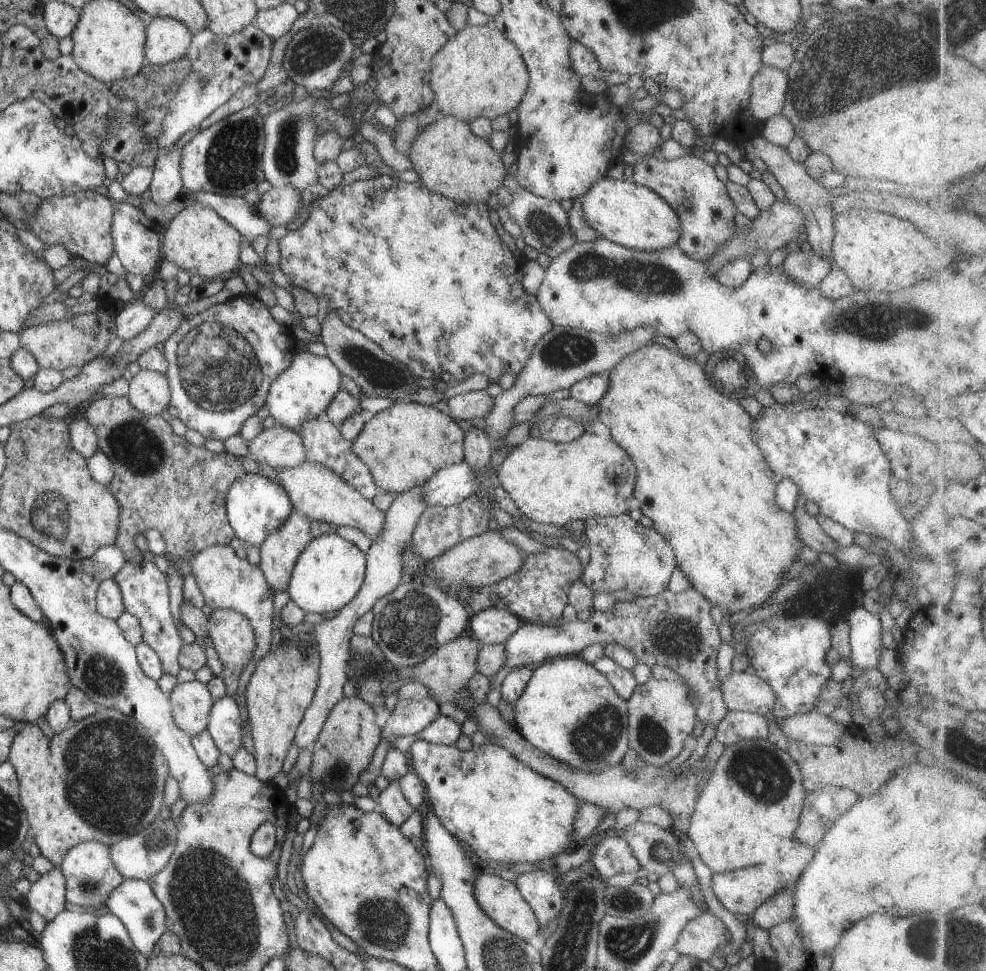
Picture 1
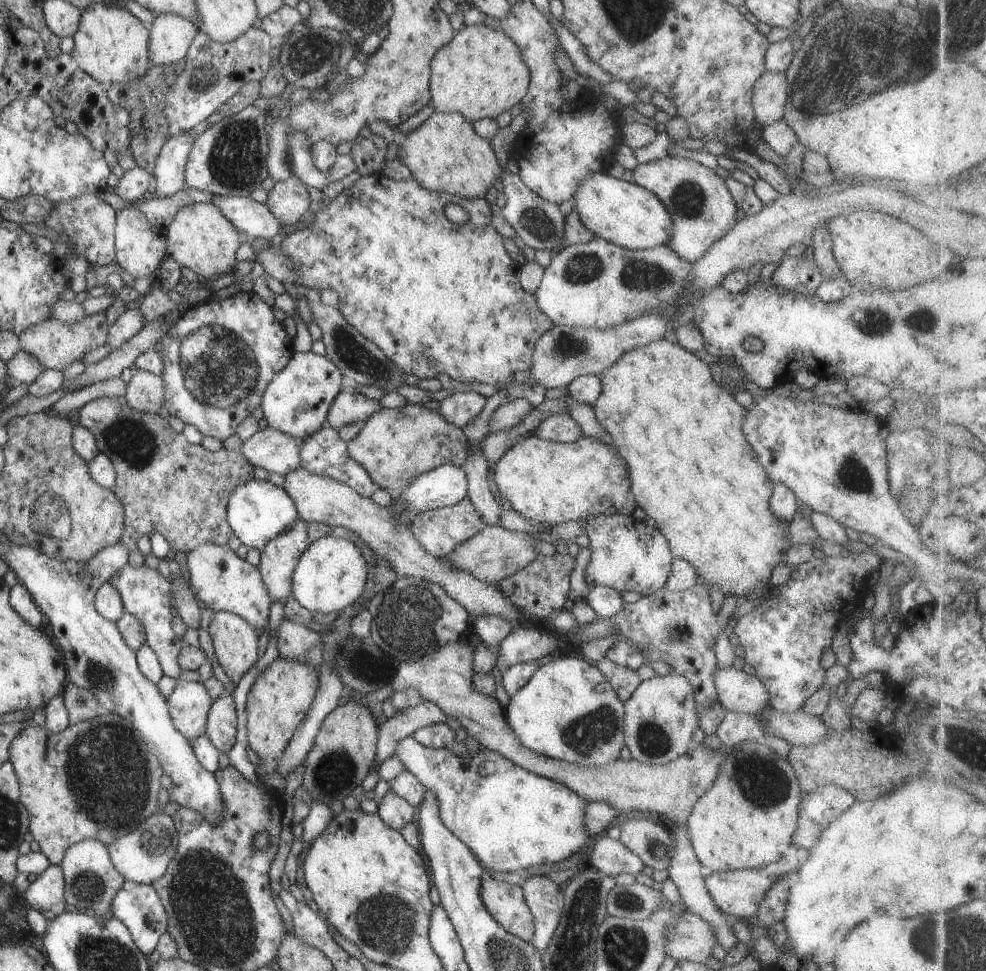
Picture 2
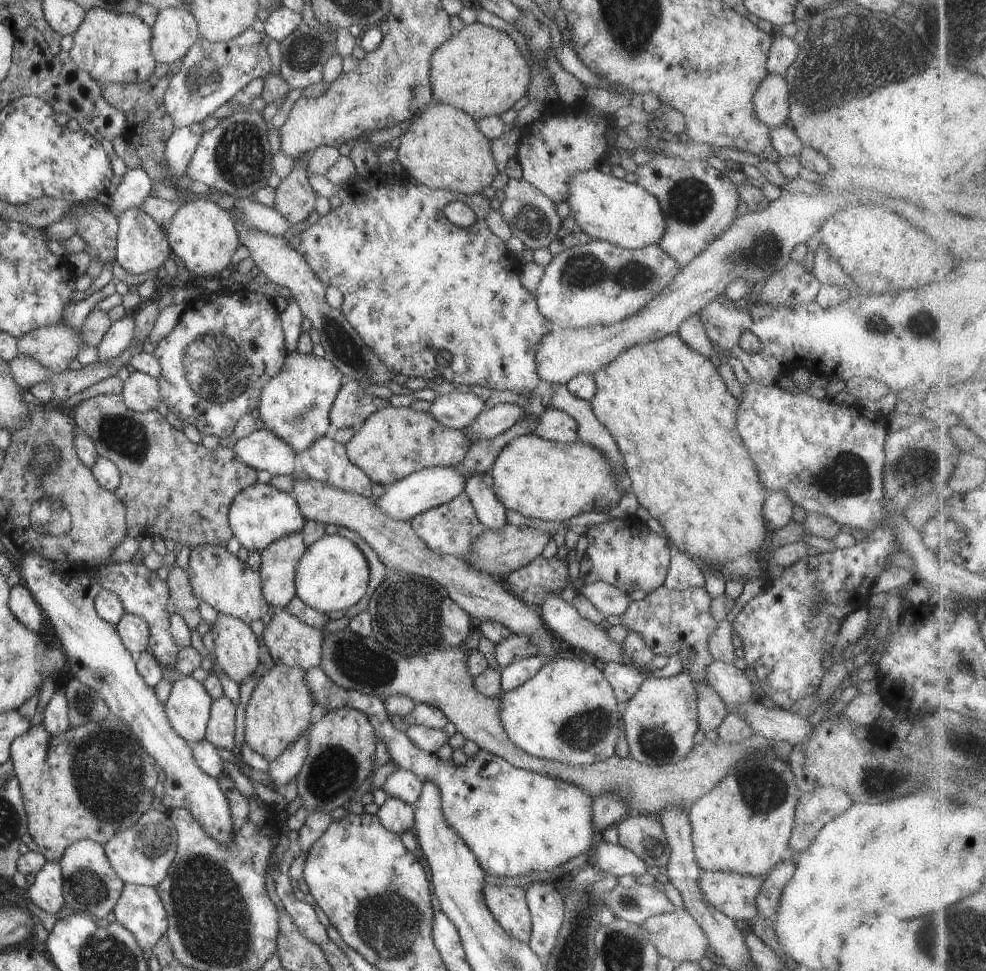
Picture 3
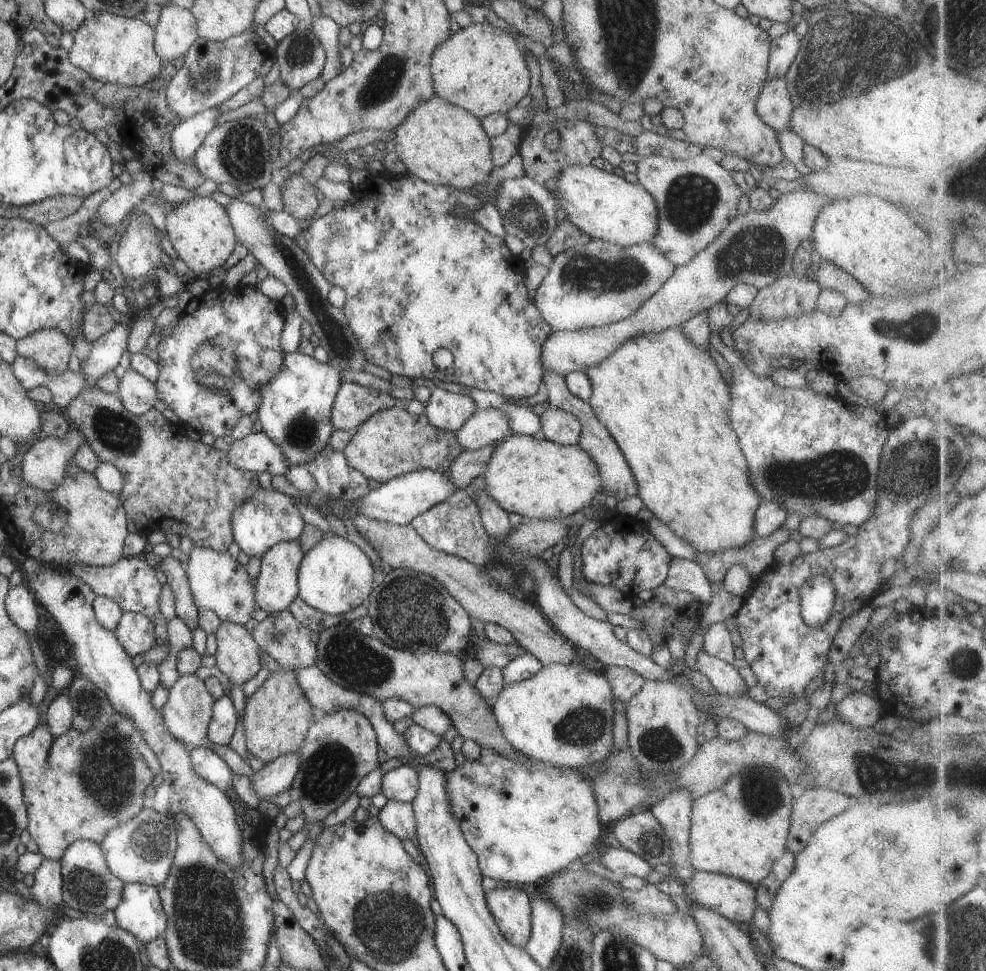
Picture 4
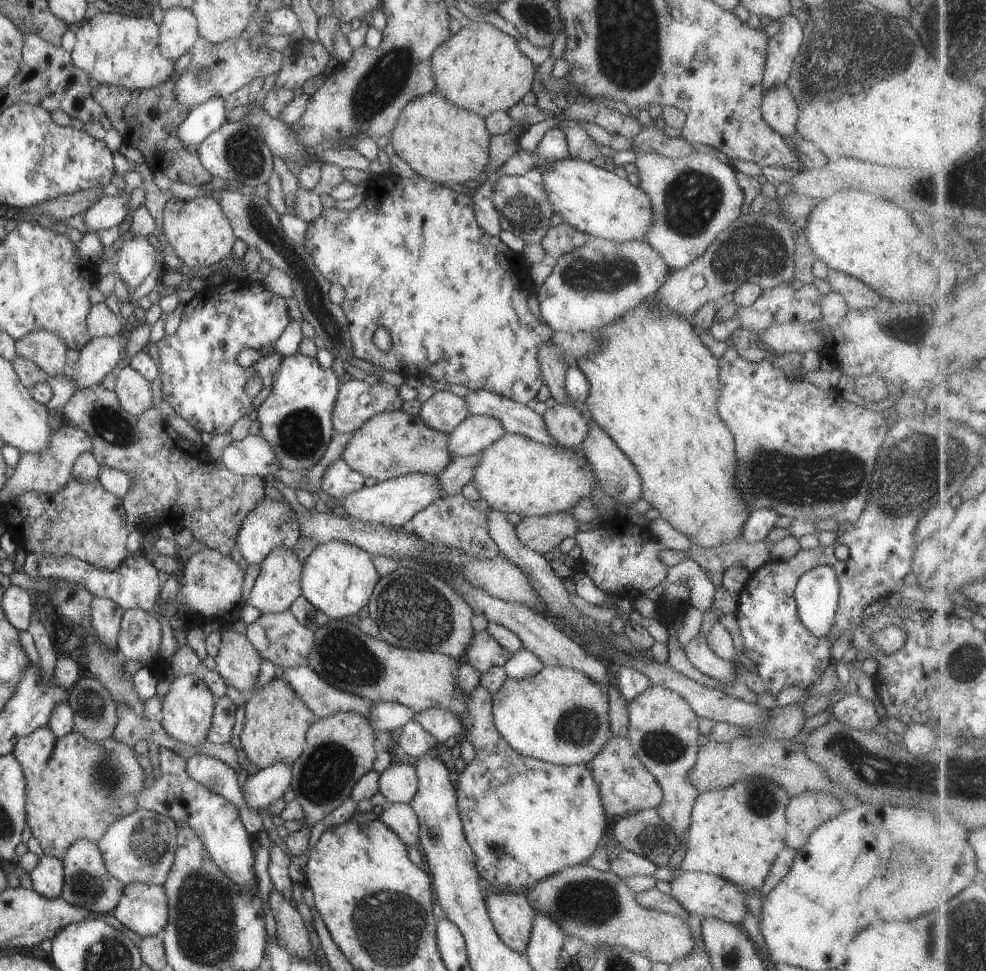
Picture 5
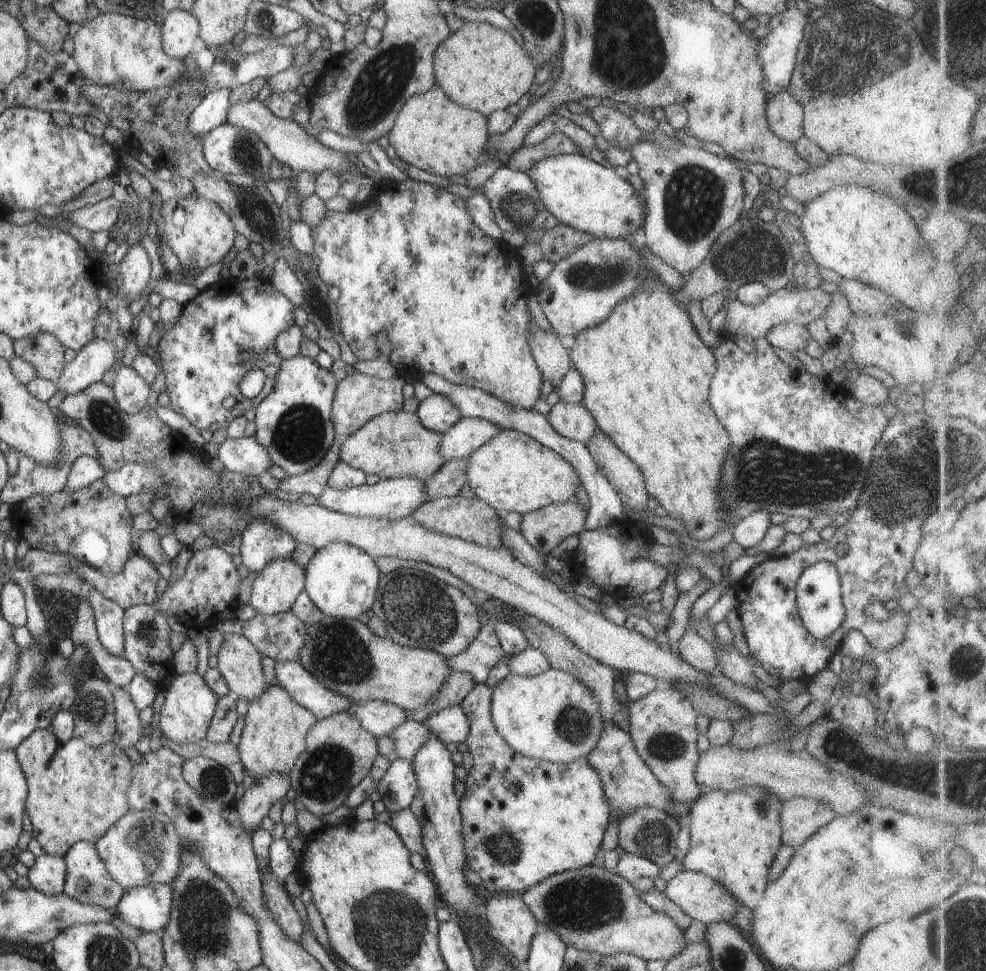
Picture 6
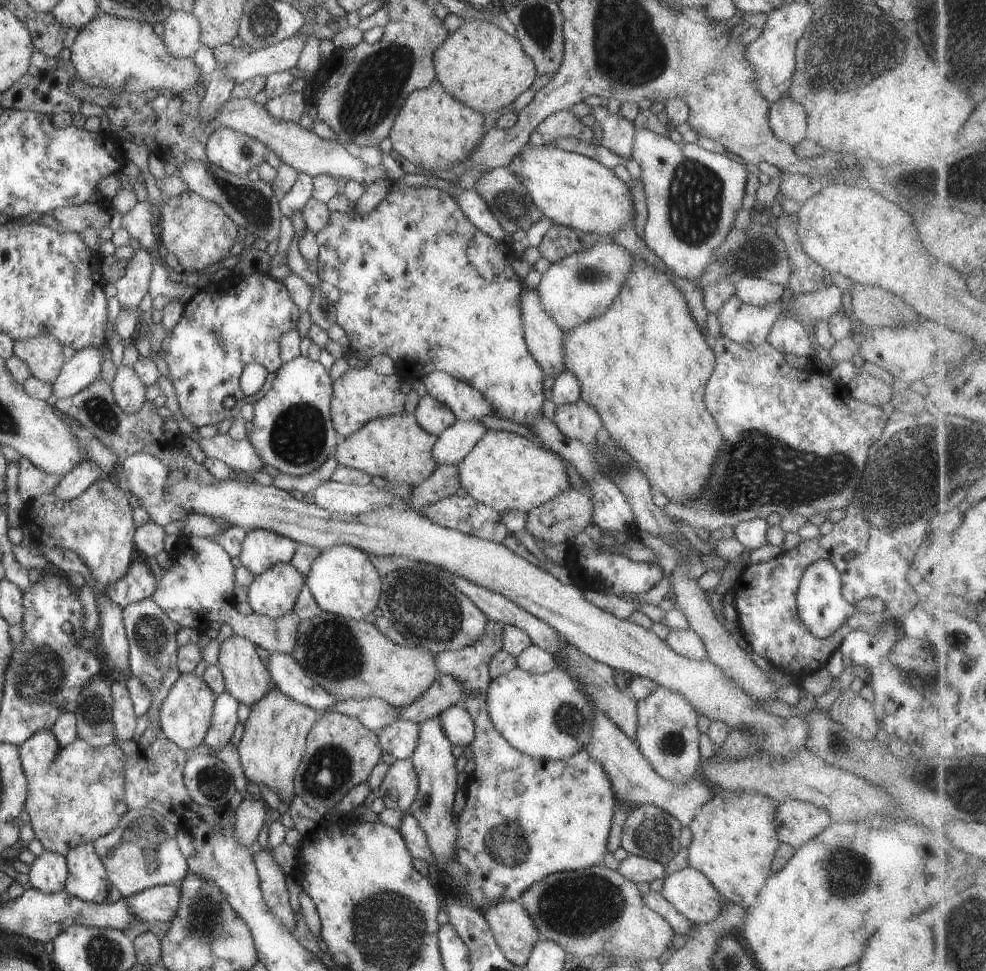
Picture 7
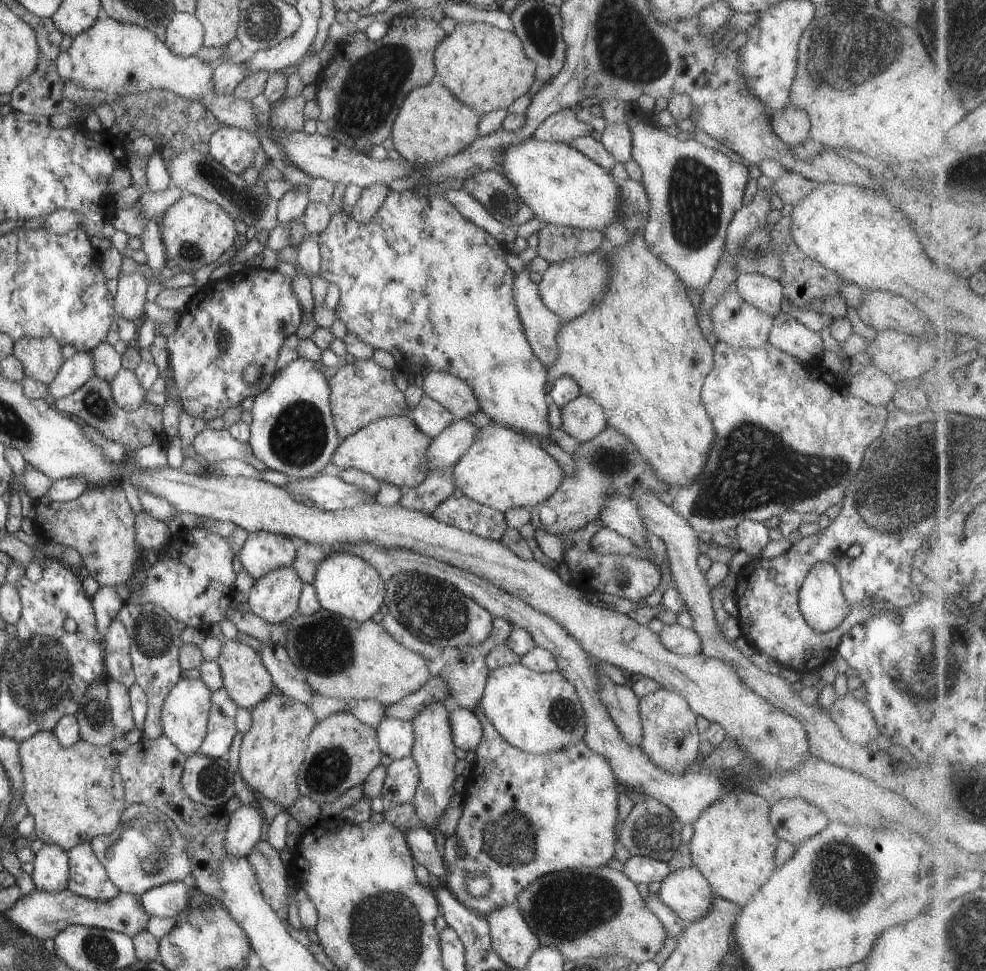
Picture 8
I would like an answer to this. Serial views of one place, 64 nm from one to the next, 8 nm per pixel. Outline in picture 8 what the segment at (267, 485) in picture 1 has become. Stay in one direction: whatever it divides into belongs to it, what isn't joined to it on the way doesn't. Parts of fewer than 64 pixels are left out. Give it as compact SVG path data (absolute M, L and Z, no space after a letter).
M255 531L247 536L238 559L242 569L257 579L275 568L291 567L296 547L286 536Z

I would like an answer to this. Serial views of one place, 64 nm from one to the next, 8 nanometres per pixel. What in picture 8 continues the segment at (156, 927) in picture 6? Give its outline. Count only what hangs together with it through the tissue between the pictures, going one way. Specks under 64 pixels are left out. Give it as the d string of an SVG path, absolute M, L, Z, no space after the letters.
M173 881L147 889L137 898L149 916L170 918L176 917L178 909L185 907L189 894L191 888L187 881Z

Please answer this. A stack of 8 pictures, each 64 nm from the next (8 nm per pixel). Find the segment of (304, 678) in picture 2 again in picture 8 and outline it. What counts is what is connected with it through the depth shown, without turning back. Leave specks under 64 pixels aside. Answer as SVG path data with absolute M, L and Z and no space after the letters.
M270 693L265 700L261 700L259 704L253 706L250 715L251 726L249 726L247 732L242 734L238 750L237 771L239 776L241 776L249 790L257 790L257 794L261 798L269 800L271 804L275 804L277 807L281 806L281 808L288 809L297 800L297 796L300 795L296 783L297 772L303 760L306 746L305 738L317 722L315 714L302 702L297 702L281 693L278 695Z

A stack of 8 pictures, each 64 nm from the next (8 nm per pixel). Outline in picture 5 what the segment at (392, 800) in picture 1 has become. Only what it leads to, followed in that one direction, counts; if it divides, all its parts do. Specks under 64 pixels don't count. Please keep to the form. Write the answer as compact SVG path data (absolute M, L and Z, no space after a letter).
M385 804L378 819L407 846L417 845L418 822L409 804Z

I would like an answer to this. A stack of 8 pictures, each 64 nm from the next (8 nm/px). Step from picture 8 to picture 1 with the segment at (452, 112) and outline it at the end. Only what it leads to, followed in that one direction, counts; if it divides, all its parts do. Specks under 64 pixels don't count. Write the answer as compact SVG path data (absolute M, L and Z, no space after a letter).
M437 114L436 118L412 139L406 154L420 184L423 184L427 191L460 203L485 203L490 194L495 193L496 188L502 185L506 172L499 154L491 148L487 140L474 136L467 123L450 115Z

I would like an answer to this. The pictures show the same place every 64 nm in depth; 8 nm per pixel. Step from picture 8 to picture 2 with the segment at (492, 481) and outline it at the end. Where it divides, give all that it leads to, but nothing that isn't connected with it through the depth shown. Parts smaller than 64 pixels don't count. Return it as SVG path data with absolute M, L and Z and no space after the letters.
M534 434L522 437L495 463L493 481L510 509L522 518L546 522L551 527L571 520L578 522L585 516L615 515L629 490L628 471L619 454L609 444L586 437L577 438L571 443L547 441Z

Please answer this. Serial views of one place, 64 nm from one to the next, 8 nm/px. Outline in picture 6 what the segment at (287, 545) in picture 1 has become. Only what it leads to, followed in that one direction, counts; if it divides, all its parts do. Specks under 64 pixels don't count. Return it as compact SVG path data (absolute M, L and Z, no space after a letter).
M273 558L255 576L246 604L256 613L279 614L290 610L303 589L304 569L291 558Z

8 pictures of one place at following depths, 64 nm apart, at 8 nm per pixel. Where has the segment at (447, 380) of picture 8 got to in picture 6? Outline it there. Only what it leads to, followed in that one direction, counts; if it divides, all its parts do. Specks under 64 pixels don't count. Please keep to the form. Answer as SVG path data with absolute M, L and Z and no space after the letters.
M424 374L419 380L431 390L431 392L437 392L445 398L451 400L451 404L459 410L461 417L475 417L493 422L495 425L501 426L503 429L514 430L515 432L521 432L526 434L529 438L535 440L539 444L554 450L565 458L573 470L577 472L577 478L580 480L580 484L584 488L589 499L589 511L586 514L585 522L583 522L583 531L592 531L596 528L605 528L617 523L617 520L625 518L625 515L629 512L621 504L621 499L617 496L617 492L611 488L611 484L607 482L607 478L599 472L597 464L593 462L589 450L585 448L584 443L567 440L563 436L559 436L558 432L555 432L554 428L551 428L549 421L543 414L535 411L533 408L525 410L525 408L517 408L517 406L509 406L505 402L501 402L499 398L483 392L481 389L476 389L468 386L461 386L451 384L447 382L445 378L437 376L437 374Z

